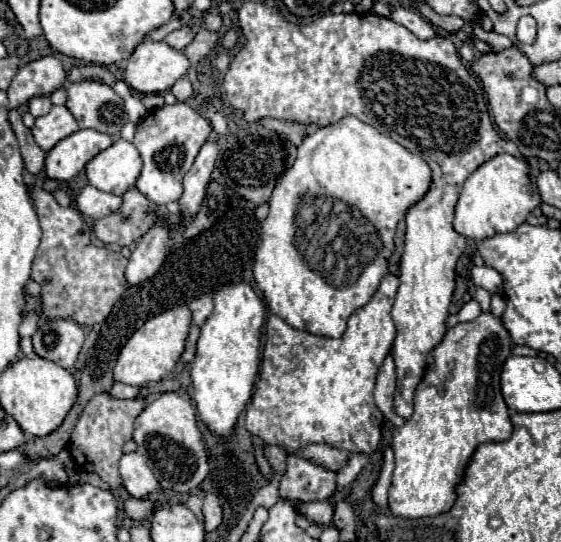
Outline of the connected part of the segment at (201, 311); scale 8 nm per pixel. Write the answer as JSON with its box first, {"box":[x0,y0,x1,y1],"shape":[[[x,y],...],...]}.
{"box":[188,296,212,326],"shape":[[[200,296],[200,300],[194,300],[192,304],[188,304],[188,308],[192,310],[192,318],[194,318],[194,324],[202,326],[204,320],[212,314],[212,296]]]}

